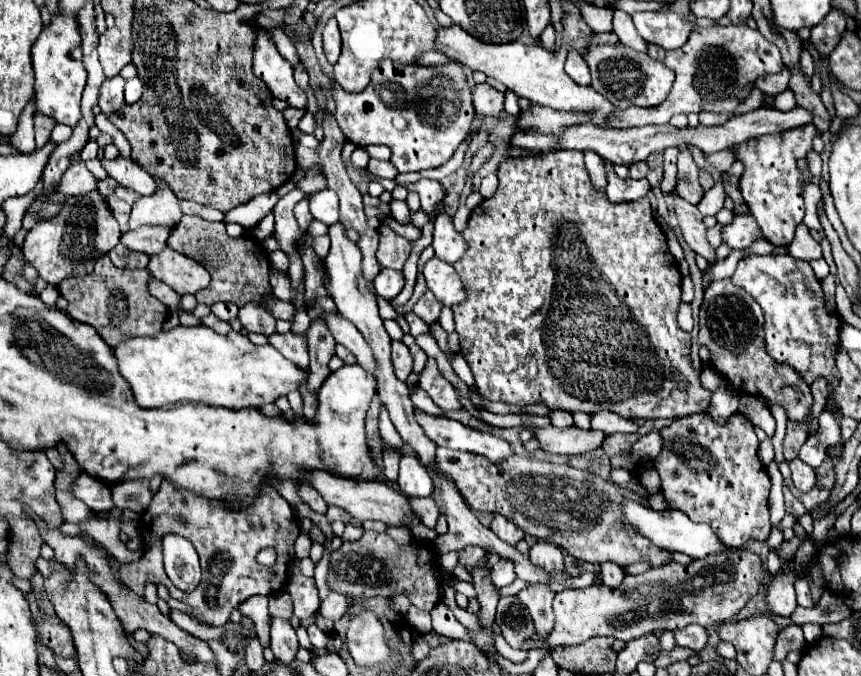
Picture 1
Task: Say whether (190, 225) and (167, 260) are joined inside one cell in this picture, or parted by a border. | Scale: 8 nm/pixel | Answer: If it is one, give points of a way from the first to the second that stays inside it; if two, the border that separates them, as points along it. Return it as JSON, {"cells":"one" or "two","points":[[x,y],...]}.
{"cells":"two","points":[[166,247],[172,248],[175,252],[180,252],[183,256],[187,256],[187,258],[196,260],[208,271]]}

